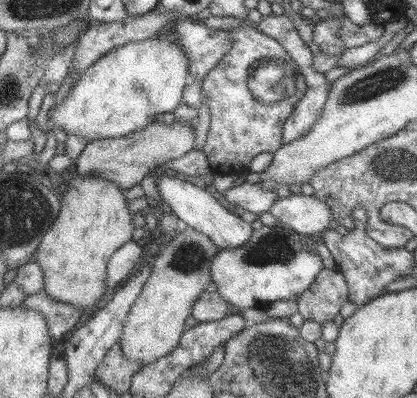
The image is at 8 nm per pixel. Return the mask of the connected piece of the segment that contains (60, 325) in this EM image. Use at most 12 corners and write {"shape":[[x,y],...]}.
{"shape":[[43,290],[21,305],[45,317],[49,338],[58,338],[86,317]]}

